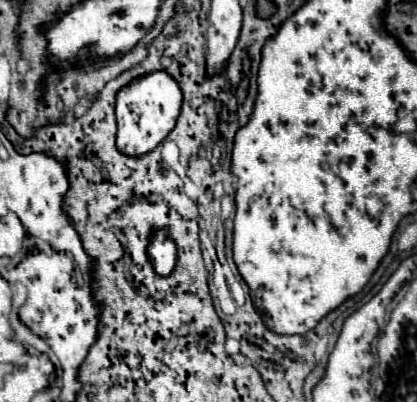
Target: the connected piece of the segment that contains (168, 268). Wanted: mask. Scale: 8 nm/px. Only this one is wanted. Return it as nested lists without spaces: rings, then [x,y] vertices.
[[[156,231],[148,247],[150,259],[158,275],[170,275],[176,263],[176,243],[168,237],[168,231]]]

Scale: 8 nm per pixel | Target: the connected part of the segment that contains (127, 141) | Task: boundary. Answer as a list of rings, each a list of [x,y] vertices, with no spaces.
[[[154,71],[126,85],[116,97],[118,139],[116,145],[126,155],[144,155],[152,151],[174,129],[182,107],[182,91],[166,71]]]

